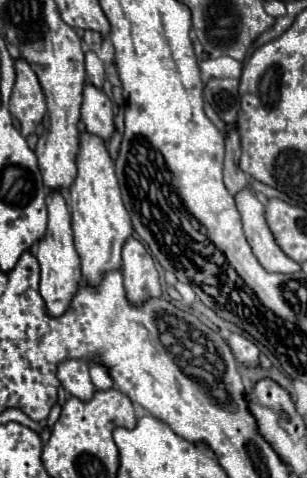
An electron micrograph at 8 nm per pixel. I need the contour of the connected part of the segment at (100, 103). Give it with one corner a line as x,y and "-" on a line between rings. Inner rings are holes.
87,84
83,90
81,120
85,122
85,126
91,134
99,136
105,142
111,140
111,136
115,132
111,100
105,96
105,92
101,92
99,88
95,88
91,84

